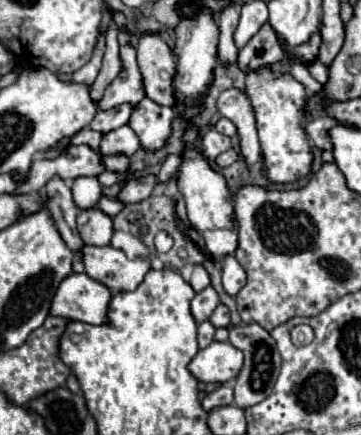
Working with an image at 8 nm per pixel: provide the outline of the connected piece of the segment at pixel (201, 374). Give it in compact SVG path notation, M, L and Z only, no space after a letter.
M213 342L197 352L189 370L201 382L229 382L239 376L243 364L243 352L229 342Z

